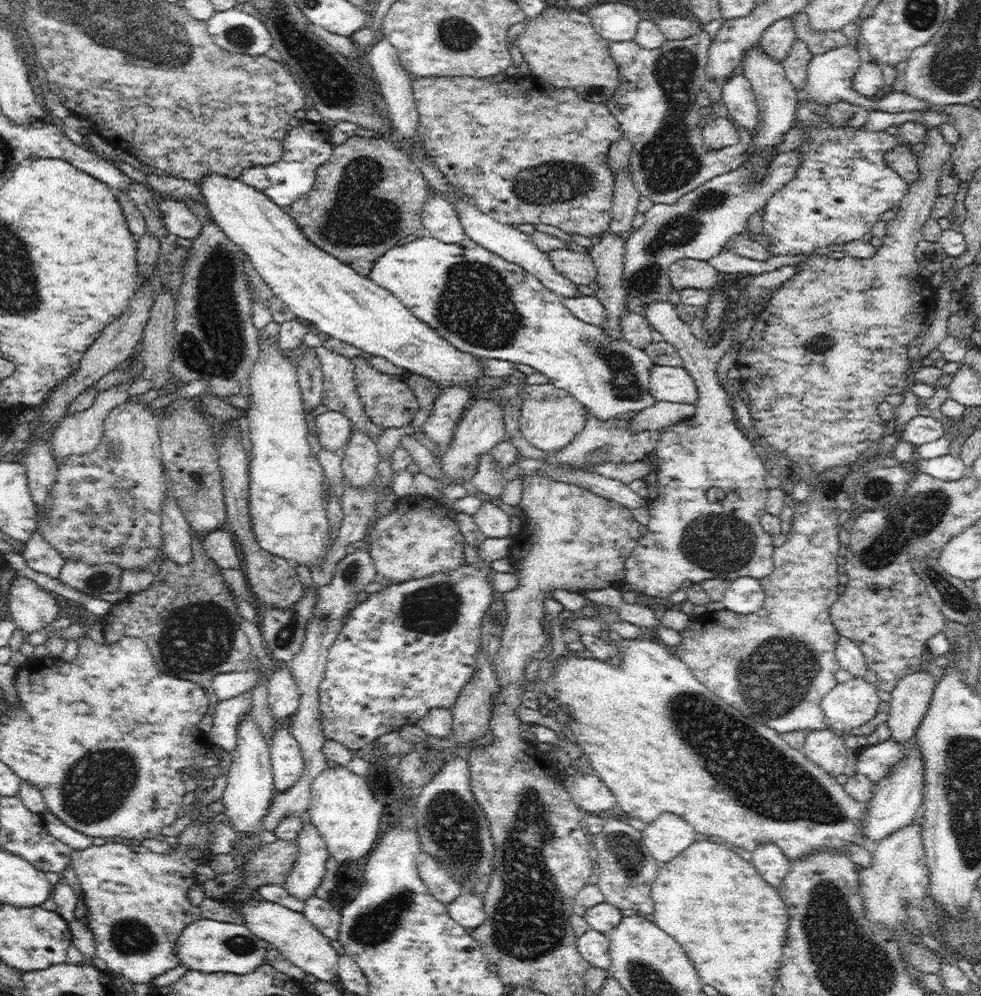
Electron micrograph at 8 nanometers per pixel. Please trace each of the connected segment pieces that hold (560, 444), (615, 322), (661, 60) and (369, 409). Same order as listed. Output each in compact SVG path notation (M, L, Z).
M551 383L534 384L524 386L521 389L521 397L524 402L520 411L520 431L532 446L548 453L559 451L584 429L588 414L584 404L566 390Z
M608 232L601 238L596 239L593 247L590 249L590 255L597 268L598 290L596 296L600 299L600 302L605 308L605 319L601 324L601 327L606 331L606 334L613 338L614 341L620 341L622 331L620 331L620 318L626 314L626 308L628 306L628 296L626 289L622 284L623 270L624 270L624 246L626 246L626 237L622 235L614 235L614 233Z
M700 29L695 35L690 35L685 39L666 39L662 46L650 50L638 46L633 40L611 41L609 44L610 56L619 70L620 84L612 98L605 104L619 122L624 137L633 143L628 169L632 173L632 181L636 189L656 204L672 204L680 196L708 182L710 178L740 168L742 164L745 164L748 152L752 148L752 143L748 140L738 141L736 145L712 151L703 143L702 128L698 125L702 118L701 107L696 102L696 96L707 80L707 54L711 42L708 32Z
M355 357L352 360L352 365L355 369L354 379L358 395L360 395L366 415L373 424L385 430L400 428L413 422L413 417L419 412L419 405L418 401L416 401L416 396L414 396L413 391L402 376L382 374L365 357Z

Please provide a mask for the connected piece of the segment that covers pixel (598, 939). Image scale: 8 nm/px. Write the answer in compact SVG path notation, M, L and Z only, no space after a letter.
M590 929L577 937L577 949L591 966L609 970L611 957L605 933Z

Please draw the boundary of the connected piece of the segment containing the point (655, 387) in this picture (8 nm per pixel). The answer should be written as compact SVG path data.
M654 365L650 372L650 395L655 400L696 404L700 394L692 376L683 366Z

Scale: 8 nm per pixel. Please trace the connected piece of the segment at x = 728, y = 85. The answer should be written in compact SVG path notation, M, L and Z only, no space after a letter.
M731 75L722 86L721 111L729 113L752 136L758 122L759 108L750 81L744 76Z

